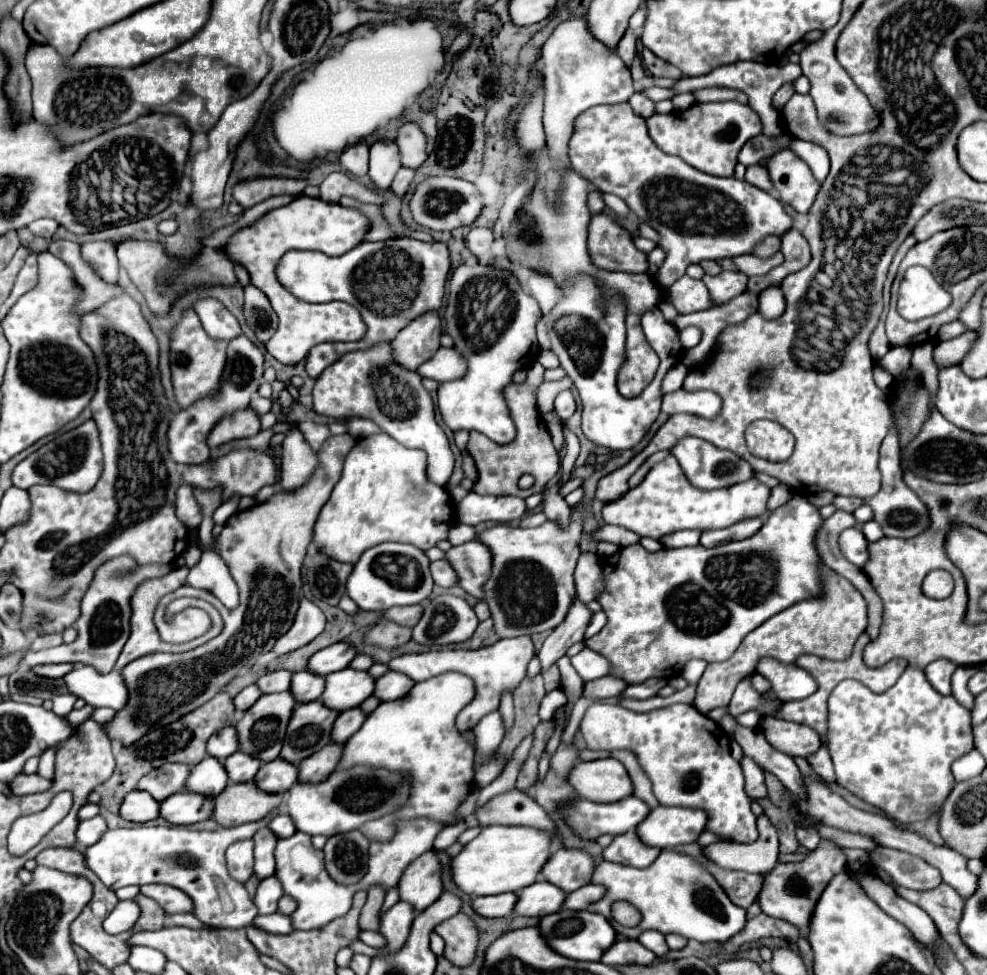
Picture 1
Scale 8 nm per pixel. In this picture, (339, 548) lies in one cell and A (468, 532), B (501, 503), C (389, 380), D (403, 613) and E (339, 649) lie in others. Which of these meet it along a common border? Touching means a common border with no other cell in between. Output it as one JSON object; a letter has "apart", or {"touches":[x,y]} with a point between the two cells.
{"A":{"touches":[450,528]},"B":{"touches":[456,513]},"C":{"touches":[419,449]},"D":"apart","E":"apart"}

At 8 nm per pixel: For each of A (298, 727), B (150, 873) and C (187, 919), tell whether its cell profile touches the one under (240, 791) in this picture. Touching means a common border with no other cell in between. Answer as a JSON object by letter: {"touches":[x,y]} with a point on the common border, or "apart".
{"A":"apart","B":{"touches":[254,821]},"C":"apart"}

